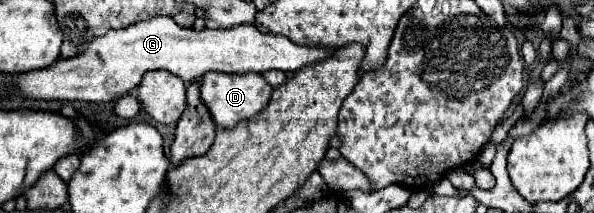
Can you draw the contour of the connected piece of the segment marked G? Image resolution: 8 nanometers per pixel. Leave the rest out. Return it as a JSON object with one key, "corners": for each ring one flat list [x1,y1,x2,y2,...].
{"corners":[[156,16,146,22,132,24,124,30,110,30,106,36,96,38,88,50,80,56,68,58,68,60,58,60,48,68,42,70,32,70,26,74,16,76,16,84,20,90,30,96,30,98,42,98,42,100,84,100,84,102,112,102,118,100,120,96,128,94,134,86,140,84,142,76,150,70,168,70,176,76,180,76,184,82,200,80,208,70,218,70,218,72,230,72,230,74,240,74,240,72,266,72,266,70,282,70,282,72,296,72,304,64,314,64,316,60,324,60,330,56,332,50,328,48,308,48,308,46,298,46,290,42,284,36,276,34,262,34,254,24,242,24,242,26,232,26,232,28,204,28,196,32,194,28,180,28,172,18,168,16]]}

